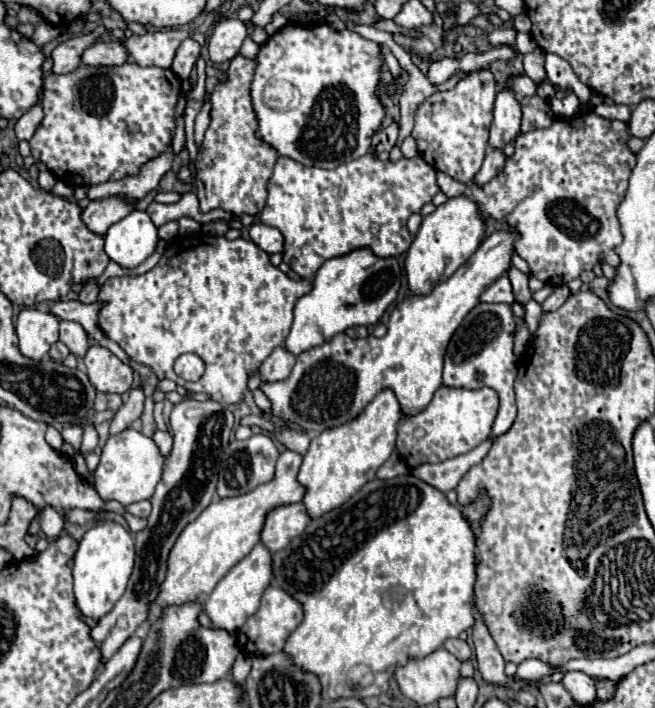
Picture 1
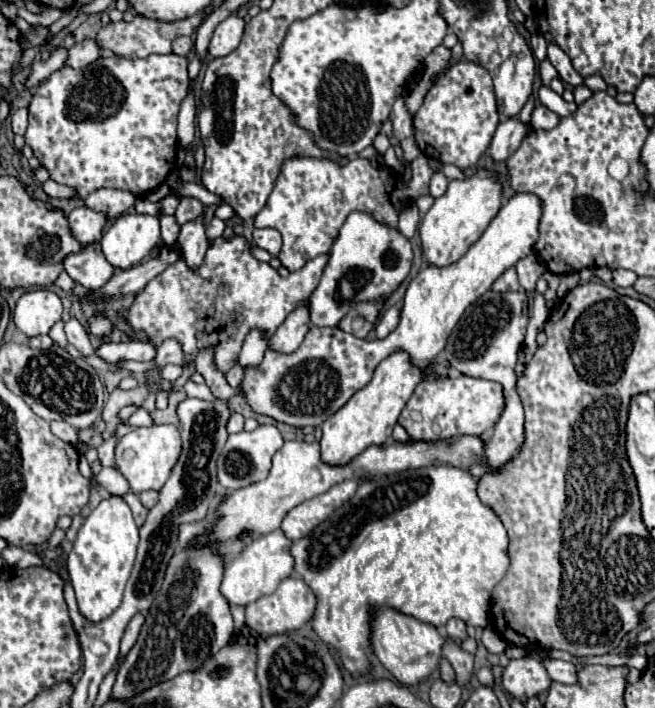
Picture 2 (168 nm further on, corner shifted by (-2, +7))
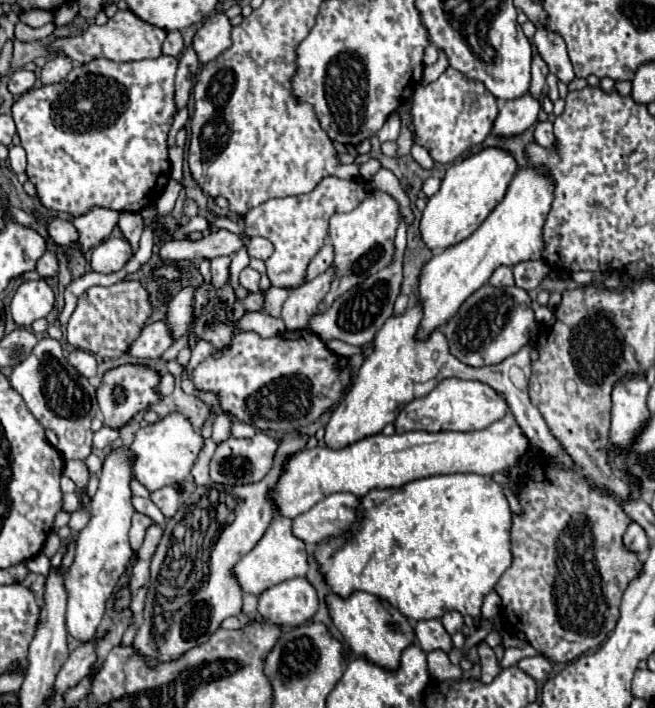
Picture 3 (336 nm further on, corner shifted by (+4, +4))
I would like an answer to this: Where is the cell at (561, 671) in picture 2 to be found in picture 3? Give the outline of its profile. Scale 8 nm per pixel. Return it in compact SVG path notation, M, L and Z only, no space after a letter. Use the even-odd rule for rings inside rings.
M533 656L533 658L523 658L517 664L521 670L525 670L529 676L533 676L535 680L547 680L553 674L553 666L547 658L543 656Z

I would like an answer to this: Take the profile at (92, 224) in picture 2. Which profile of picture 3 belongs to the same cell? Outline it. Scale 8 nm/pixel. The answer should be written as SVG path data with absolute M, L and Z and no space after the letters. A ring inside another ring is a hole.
M55 218L47 224L47 230L51 234L51 238L59 244L59 246L73 246L79 242L79 230L73 226L73 222L63 220L63 218Z

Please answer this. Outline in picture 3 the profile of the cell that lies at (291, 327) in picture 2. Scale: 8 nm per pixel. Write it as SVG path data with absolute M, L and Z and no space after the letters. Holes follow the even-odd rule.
M331 268L323 272L323 276L317 276L315 280L303 286L297 286L289 294L289 298L283 304L283 314L281 314L287 332L307 328L309 320L317 312L319 300L323 300L323 296L329 292L329 284L331 284Z

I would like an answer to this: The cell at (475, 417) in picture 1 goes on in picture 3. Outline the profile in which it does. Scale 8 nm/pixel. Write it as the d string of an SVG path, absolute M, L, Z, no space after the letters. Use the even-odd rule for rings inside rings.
M441 380L435 390L431 390L423 398L411 400L397 416L395 430L409 432L409 430L425 430L425 432L445 432L445 430L459 430L459 432L471 432L471 430L483 430L495 420L503 418L507 412L505 400L489 386L479 380Z

